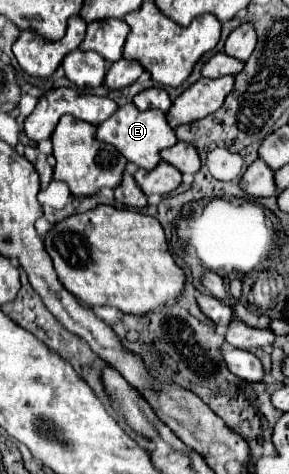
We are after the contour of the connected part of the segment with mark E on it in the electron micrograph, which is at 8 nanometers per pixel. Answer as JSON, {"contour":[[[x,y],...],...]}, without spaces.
{"contour":[[[133,103],[119,107],[119,111],[115,115],[111,115],[107,121],[103,121],[97,127],[95,135],[99,141],[115,145],[127,157],[127,161],[135,163],[141,169],[155,169],[157,163],[163,161],[161,151],[167,147],[173,147],[179,141],[175,135],[175,129],[167,123],[165,113],[161,113],[157,109],[139,111]]]}

